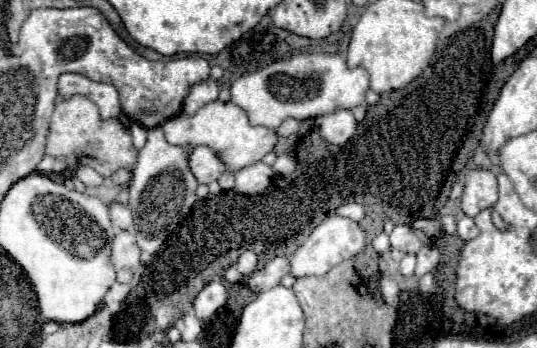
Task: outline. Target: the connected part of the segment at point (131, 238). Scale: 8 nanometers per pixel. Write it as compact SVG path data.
M121 230L111 242L111 260L117 272L117 282L127 284L133 278L133 272L139 266L141 250L137 246L135 232Z

